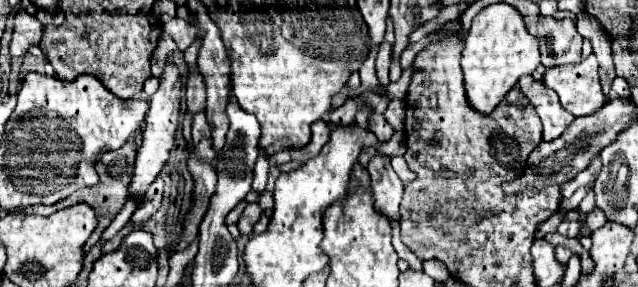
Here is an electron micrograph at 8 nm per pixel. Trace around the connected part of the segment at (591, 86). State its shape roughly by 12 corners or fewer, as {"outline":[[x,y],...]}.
{"outline":[[594,53],[548,69],[544,85],[576,117],[608,101]]}

